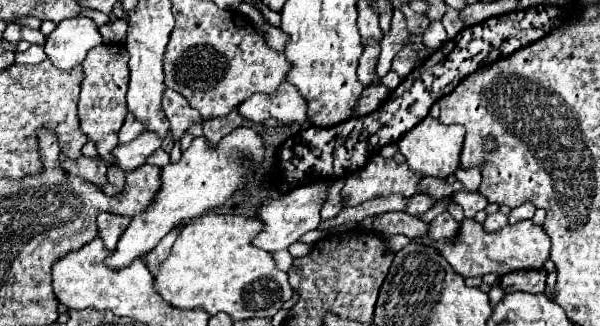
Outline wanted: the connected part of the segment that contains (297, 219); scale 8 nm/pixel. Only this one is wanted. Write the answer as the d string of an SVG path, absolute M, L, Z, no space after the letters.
M319 182L319 184L303 184L297 188L291 188L289 192L277 194L273 198L263 200L263 204L257 208L257 218L265 224L265 228L251 240L253 246L265 250L265 252L277 252L277 250L285 250L289 248L293 242L297 242L297 238L309 230L315 230L319 224L319 196L323 196L323 192L327 192L329 184L327 182Z

